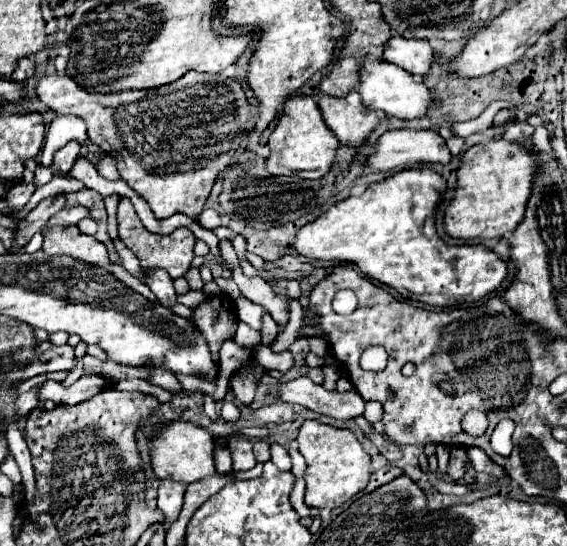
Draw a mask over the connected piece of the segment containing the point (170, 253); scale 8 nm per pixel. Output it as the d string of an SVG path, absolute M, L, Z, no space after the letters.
M123 197L119 201L119 207L117 207L117 227L119 227L119 239L125 243L125 247L129 251L135 253L135 257L141 261L141 267L151 271L151 269L165 269L171 279L179 279L179 277L185 277L185 273L191 269L191 261L195 257L193 253L193 245L195 245L195 235L181 227L181 229L175 229L171 235L157 235L157 233L151 233L143 227L143 223L139 221L131 201L127 197Z

